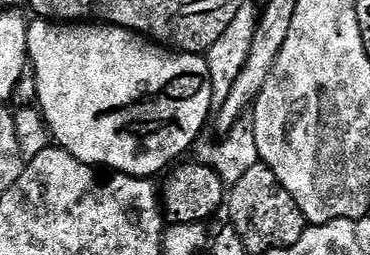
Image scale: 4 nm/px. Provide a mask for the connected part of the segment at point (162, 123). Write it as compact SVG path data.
M33 20L29 22L27 32L29 45L29 61L31 70L37 73L37 98L41 101L41 110L45 113L45 122L51 133L57 137L56 145L80 162L87 162L94 168L110 166L117 174L132 174L134 178L152 179L161 169L172 167L178 161L180 154L194 149L195 143L202 137L201 129L205 121L210 121L211 111L214 109L212 100L212 78L208 70L206 59L201 54L187 54L174 52L135 30L128 30L122 26L110 26L100 22L59 22L56 20Z

